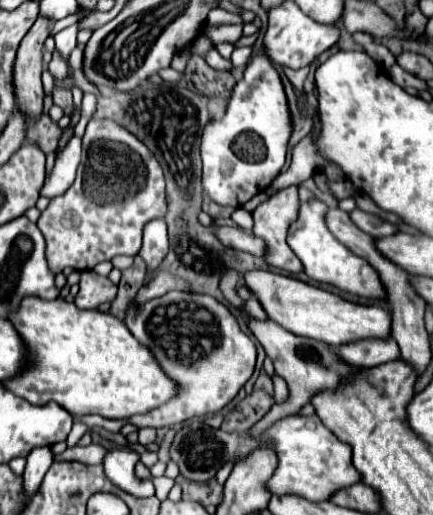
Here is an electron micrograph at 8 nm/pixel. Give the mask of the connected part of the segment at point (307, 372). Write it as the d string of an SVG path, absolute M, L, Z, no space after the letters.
M246 316L244 320L246 320L248 330L256 336L256 340L266 350L266 356L272 358L278 376L282 376L288 382L288 388L290 388L290 398L284 404L274 404L270 408L270 412L254 428L250 428L250 438L252 440L256 440L266 428L270 428L280 418L296 414L304 404L308 404L308 400L310 400L312 394L316 394L320 390L336 388L344 376L348 376L348 374L352 374L352 372L358 370L356 366L350 366L348 362L344 362L338 356L338 352L334 348L330 348L328 344L324 344L324 342L296 336L296 334L284 330L282 326L274 324L272 320L258 320L254 316Z

